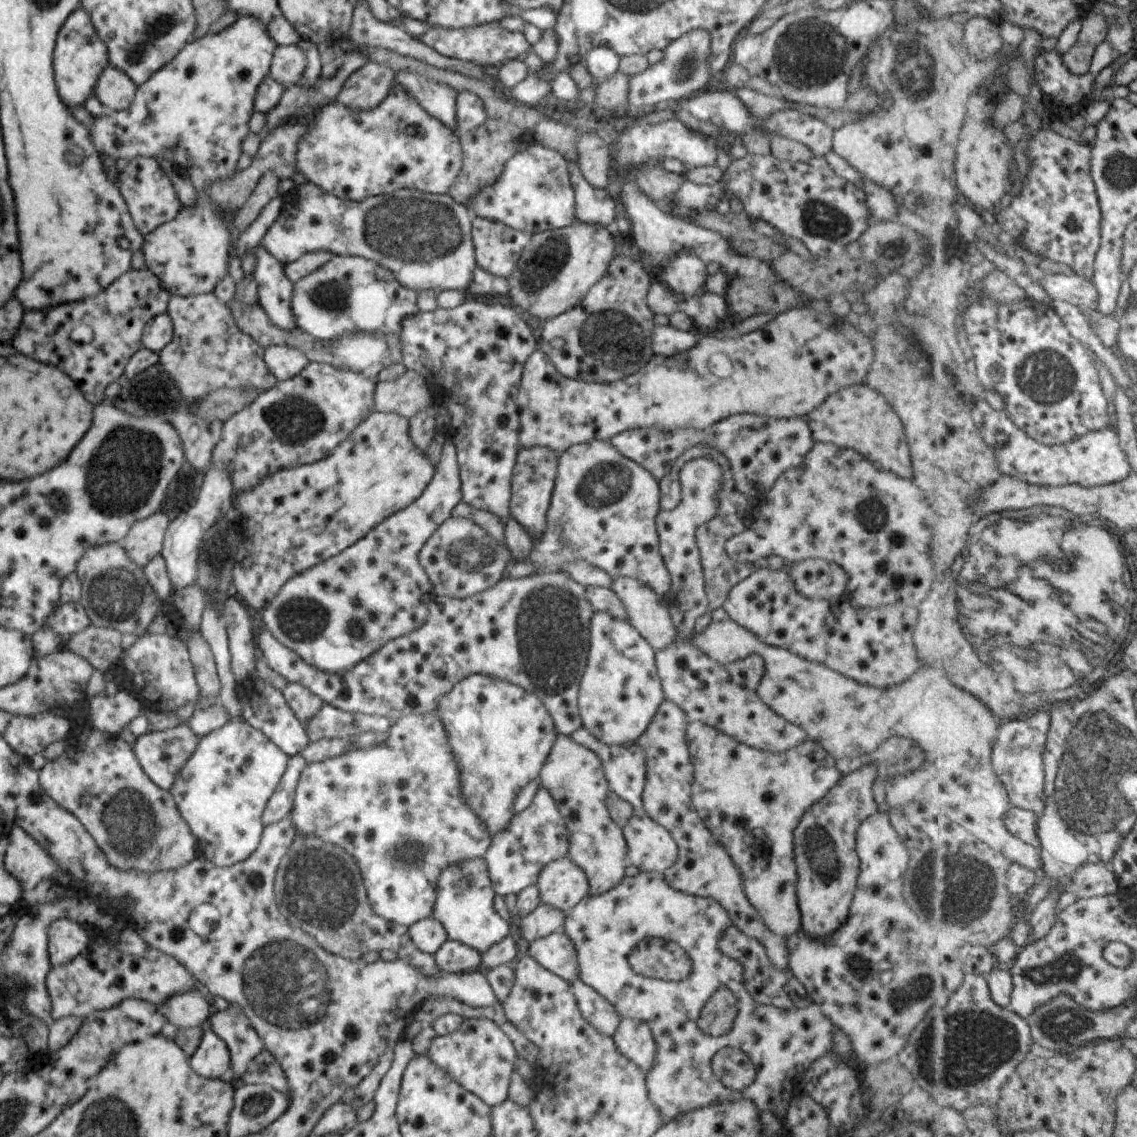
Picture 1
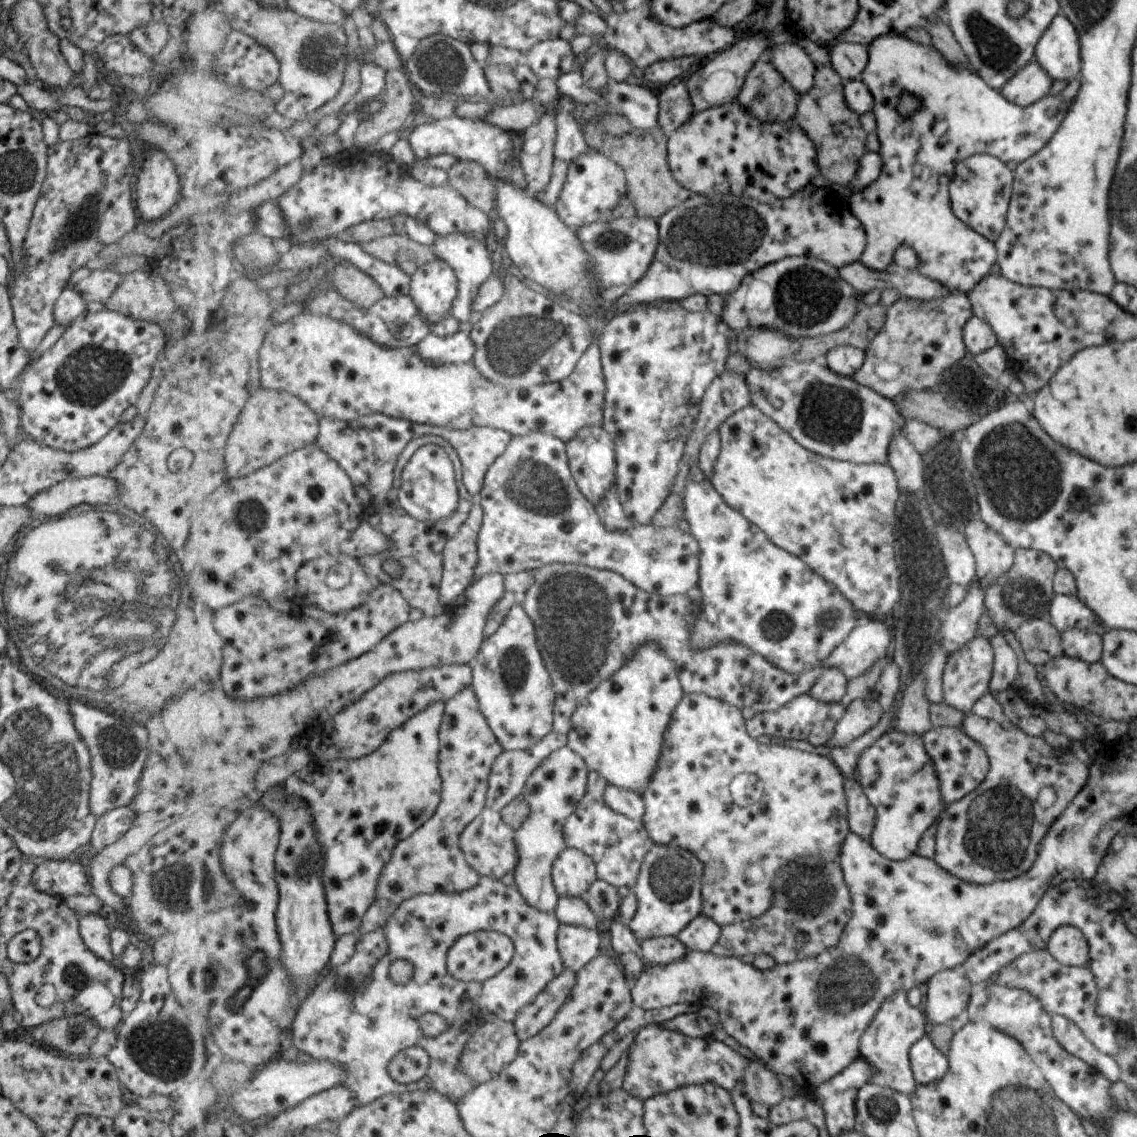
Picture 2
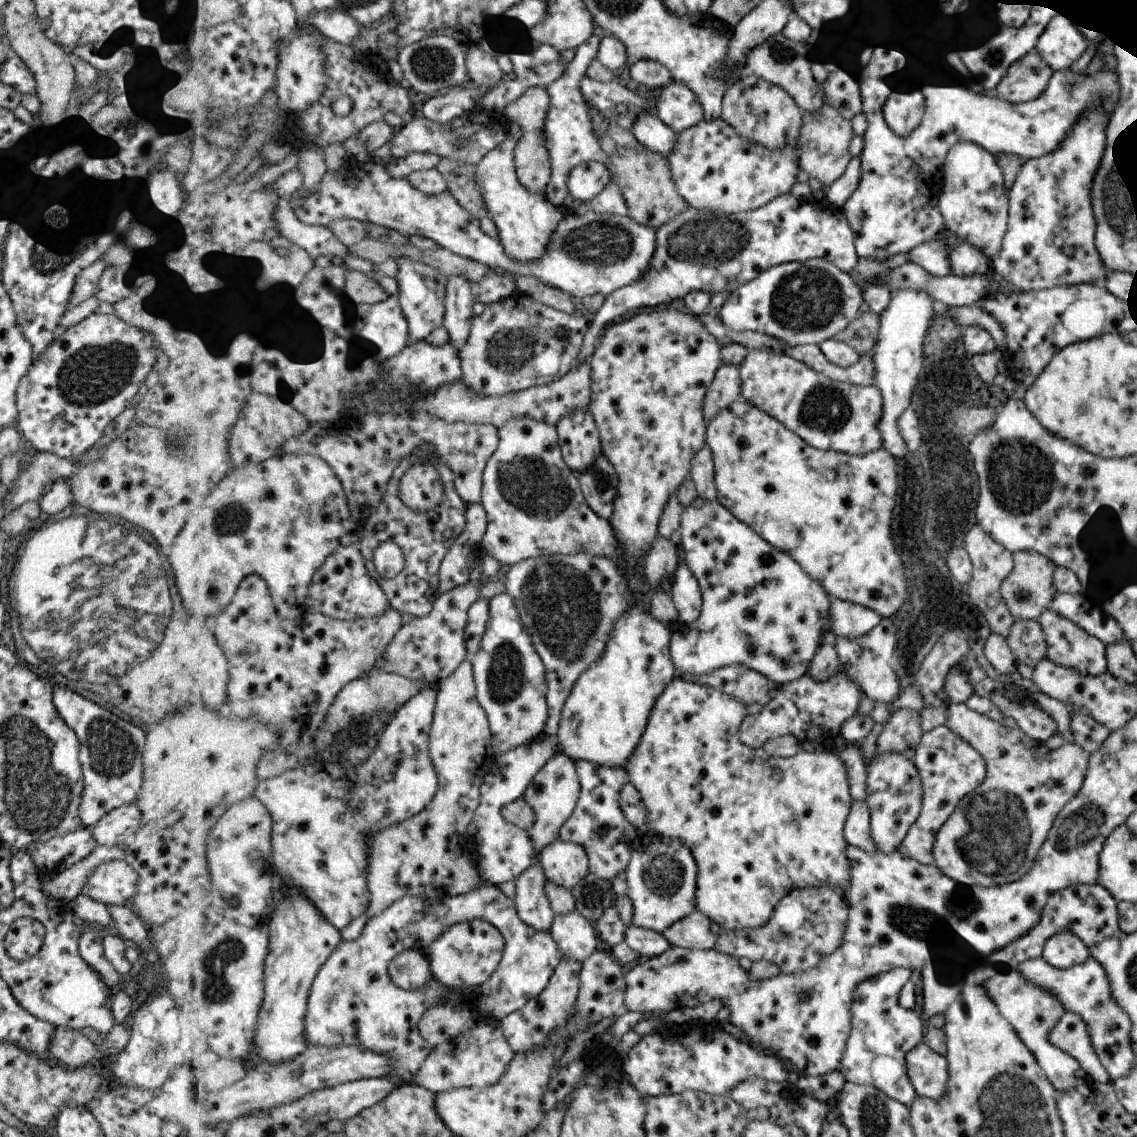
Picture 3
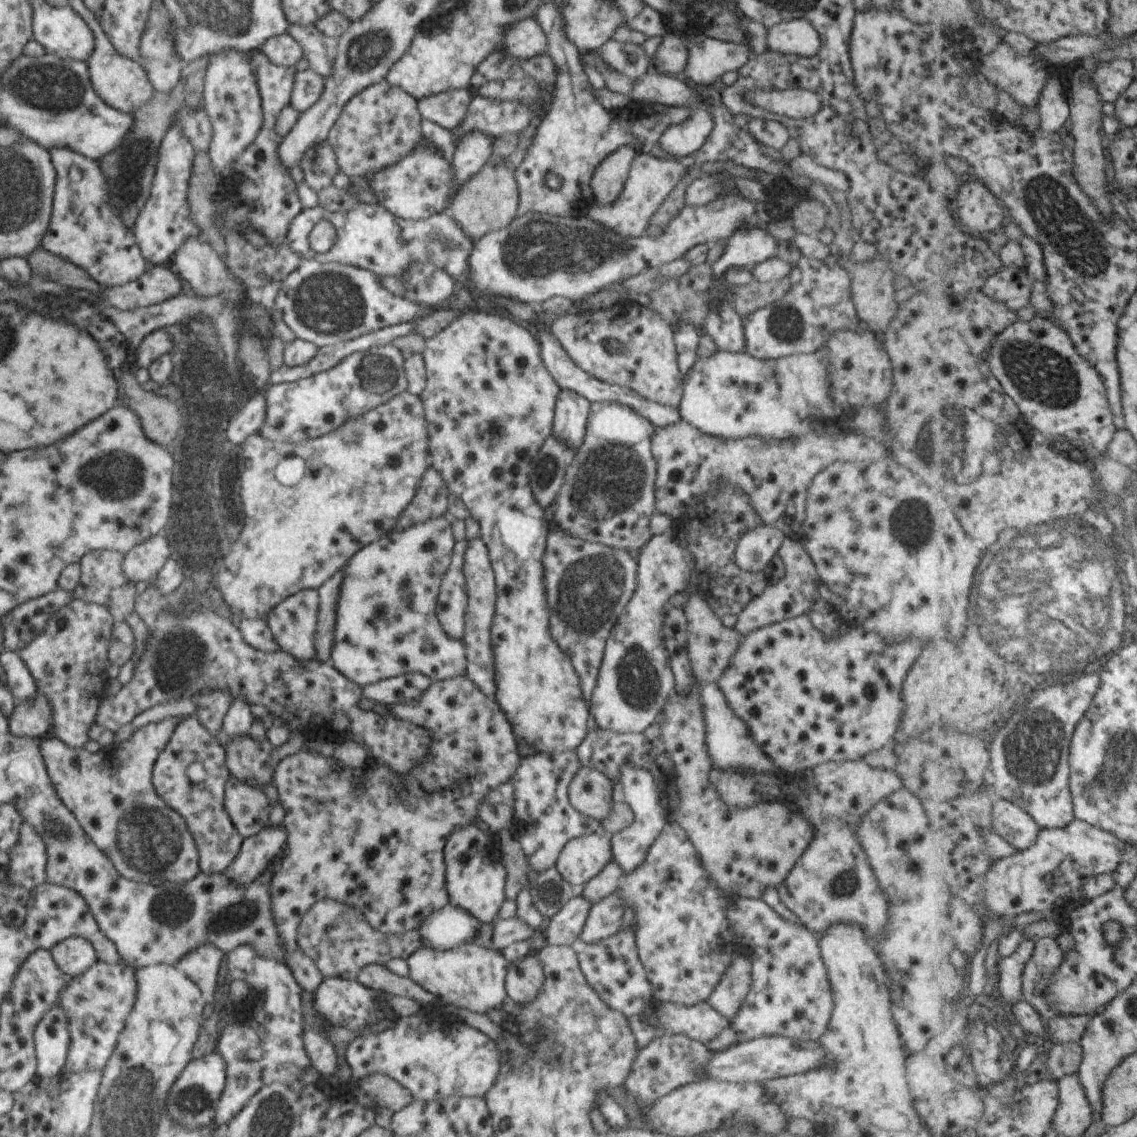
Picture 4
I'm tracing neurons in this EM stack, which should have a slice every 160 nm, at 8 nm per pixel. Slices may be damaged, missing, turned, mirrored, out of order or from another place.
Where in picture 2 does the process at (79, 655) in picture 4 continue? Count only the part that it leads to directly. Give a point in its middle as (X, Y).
(1085, 646)

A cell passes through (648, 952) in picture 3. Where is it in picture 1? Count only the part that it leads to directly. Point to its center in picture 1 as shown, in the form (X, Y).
(450, 957)

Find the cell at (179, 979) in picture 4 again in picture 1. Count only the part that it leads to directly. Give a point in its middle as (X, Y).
(147, 1130)

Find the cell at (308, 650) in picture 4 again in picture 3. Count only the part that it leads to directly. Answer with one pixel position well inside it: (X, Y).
(849, 620)

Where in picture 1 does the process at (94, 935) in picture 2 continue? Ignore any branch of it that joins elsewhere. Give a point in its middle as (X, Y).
(1103, 764)

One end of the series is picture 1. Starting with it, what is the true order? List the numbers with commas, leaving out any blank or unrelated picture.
1, 2, 3, 4

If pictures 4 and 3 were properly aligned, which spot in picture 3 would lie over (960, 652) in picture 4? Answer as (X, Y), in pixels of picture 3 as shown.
(176, 652)

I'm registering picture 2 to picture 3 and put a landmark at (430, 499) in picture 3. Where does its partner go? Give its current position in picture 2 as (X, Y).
(430, 499)

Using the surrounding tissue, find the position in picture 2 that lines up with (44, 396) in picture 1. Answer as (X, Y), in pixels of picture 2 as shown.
(1092, 396)

